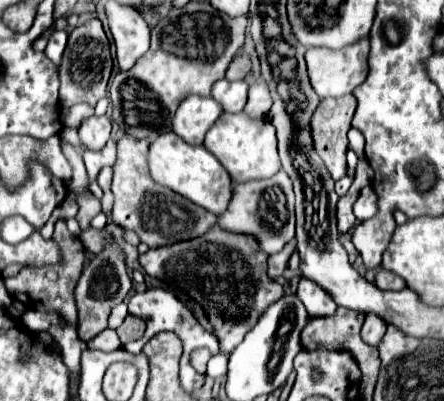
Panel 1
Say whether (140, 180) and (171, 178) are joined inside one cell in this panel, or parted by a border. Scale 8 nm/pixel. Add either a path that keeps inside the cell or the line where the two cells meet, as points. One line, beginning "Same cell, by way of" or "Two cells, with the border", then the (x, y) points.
Two cells, with the border (151, 141), (148, 150), (148, 168), (151, 177), (158, 184), (173, 190), (176, 194), (180, 194), (180, 196), (185, 196), (194, 204), (214, 213)

